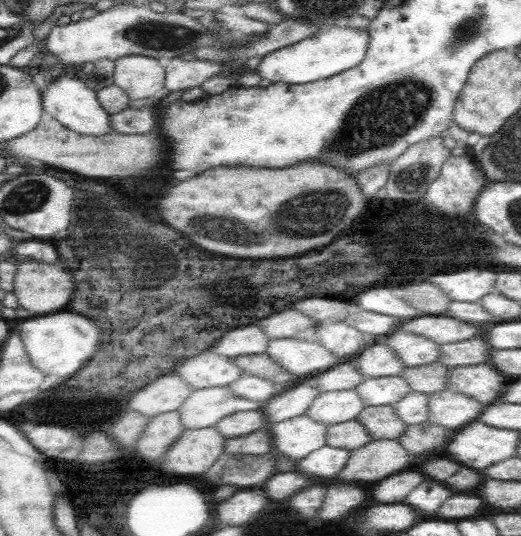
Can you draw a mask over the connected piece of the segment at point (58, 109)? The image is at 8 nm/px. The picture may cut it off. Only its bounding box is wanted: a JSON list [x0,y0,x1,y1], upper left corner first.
[39,75,112,137]

